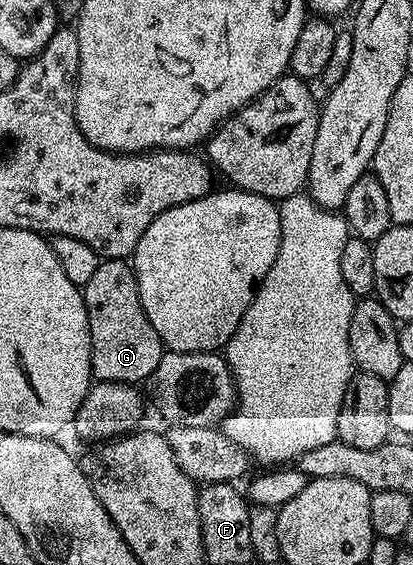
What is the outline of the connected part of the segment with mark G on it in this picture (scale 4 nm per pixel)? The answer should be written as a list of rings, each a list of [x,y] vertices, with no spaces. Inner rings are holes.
[[[102,258],[99,269],[83,289],[83,310],[89,322],[89,365],[98,380],[141,385],[152,377],[161,360],[163,344],[155,325],[143,313],[132,262]]]

